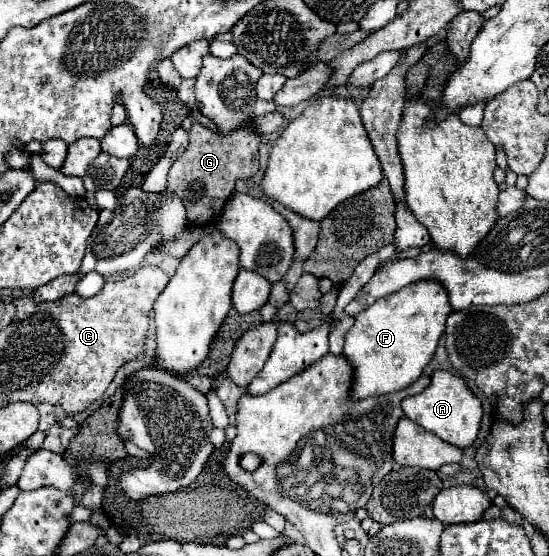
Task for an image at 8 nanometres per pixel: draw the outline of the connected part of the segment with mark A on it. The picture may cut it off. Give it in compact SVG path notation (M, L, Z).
M434 371L432 383L418 395L406 397L402 401L404 415L418 425L422 425L426 431L432 431L442 441L454 445L454 447L468 447L478 437L478 427L482 419L482 403L480 399L468 389L466 381L462 377L456 377L450 371Z

